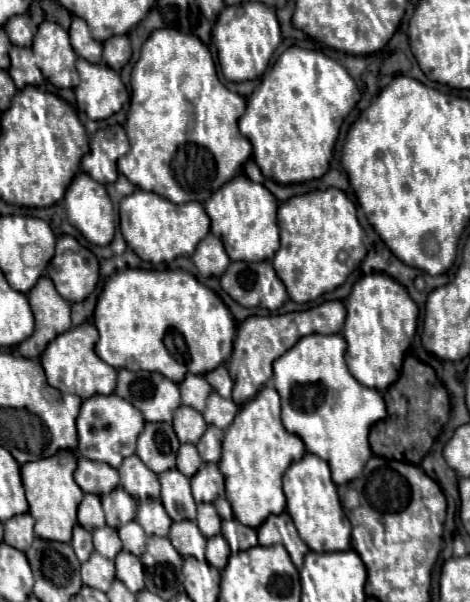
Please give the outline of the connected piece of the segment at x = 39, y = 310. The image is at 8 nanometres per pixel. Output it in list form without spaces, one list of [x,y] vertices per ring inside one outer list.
[[[41,277],[27,297],[35,315],[35,333],[19,345],[19,353],[35,359],[57,335],[71,329],[69,301],[57,295],[57,289],[49,277]]]

